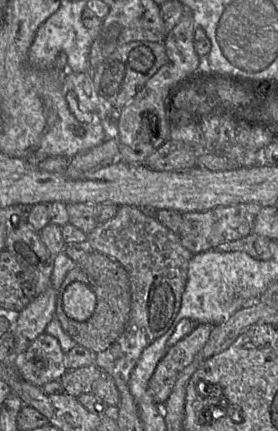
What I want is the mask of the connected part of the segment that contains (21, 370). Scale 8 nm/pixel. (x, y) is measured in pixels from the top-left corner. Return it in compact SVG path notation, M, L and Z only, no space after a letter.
M42 333L18 358L17 372L24 380L38 387L42 387L53 380L60 380L68 371L65 356L66 353L62 350L57 338L48 333Z

